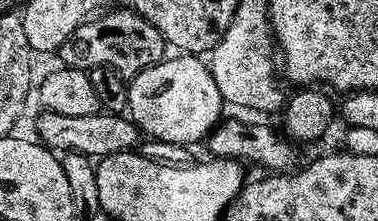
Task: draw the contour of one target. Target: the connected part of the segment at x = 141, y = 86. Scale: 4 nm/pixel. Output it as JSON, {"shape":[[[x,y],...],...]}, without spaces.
{"shape":[[[169,55],[158,65],[152,65],[135,75],[128,82],[129,104],[128,116],[137,124],[138,130],[157,141],[166,141],[169,145],[193,145],[196,141],[204,142],[213,128],[223,120],[223,102],[219,95],[219,87],[215,87],[215,79],[211,75],[208,64],[197,55]]]}

